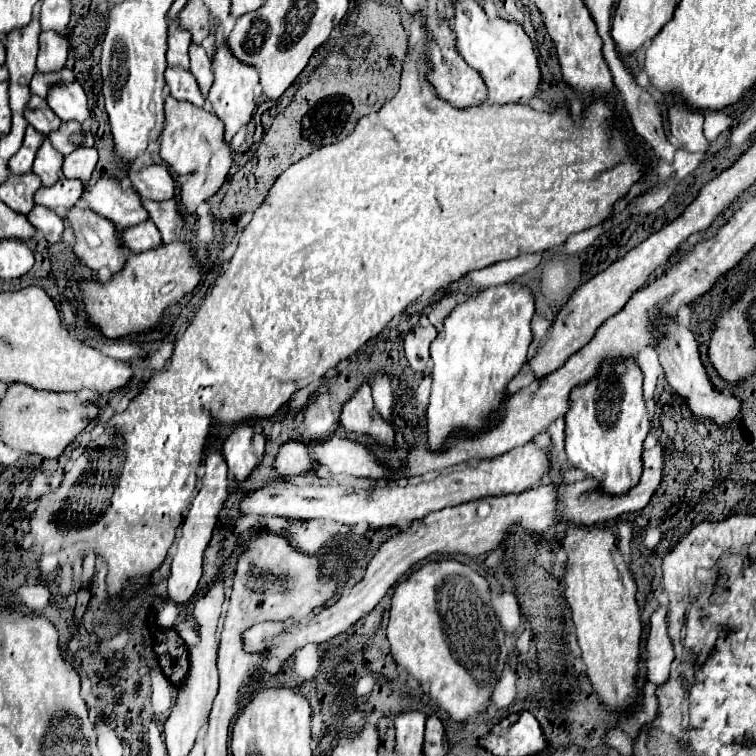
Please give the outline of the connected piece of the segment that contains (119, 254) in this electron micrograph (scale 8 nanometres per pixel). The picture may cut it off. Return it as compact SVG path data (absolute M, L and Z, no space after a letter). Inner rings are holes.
M71 208L67 214L67 222L73 224L73 228L75 228L75 236L77 236L75 254L79 258L83 258L89 268L99 270L103 266L109 266L111 272L123 270L123 266L127 262L127 250L121 244L121 230L115 224L111 224L111 220L99 216L93 210ZM81 226L87 226L97 232L97 236L101 238L101 244L97 248L91 248L85 242L83 234L79 230Z

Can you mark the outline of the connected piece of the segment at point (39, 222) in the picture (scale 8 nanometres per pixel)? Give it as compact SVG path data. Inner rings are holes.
M35 206L29 216L31 224L41 230L45 234L45 238L49 242L59 242L63 238L63 230L65 230L65 218L59 216L55 210L45 208L45 206Z

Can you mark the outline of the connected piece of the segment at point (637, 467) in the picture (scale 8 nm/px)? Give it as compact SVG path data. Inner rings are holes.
M633 362L625 364L605 364L601 368L601 374L587 382L585 386L579 386L571 394L571 408L565 414L565 452L569 462L593 478L597 482L597 490L607 496L623 496L633 486L639 484L641 472L643 472L643 442L651 428L651 420L645 410L643 402L643 376L641 370Z

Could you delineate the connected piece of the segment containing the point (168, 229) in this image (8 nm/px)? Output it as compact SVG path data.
M145 200L143 204L149 212L149 218L155 222L155 226L159 228L163 242L173 242L181 238L181 232L185 228L185 220L177 208L175 200L165 200L165 202L151 202Z

